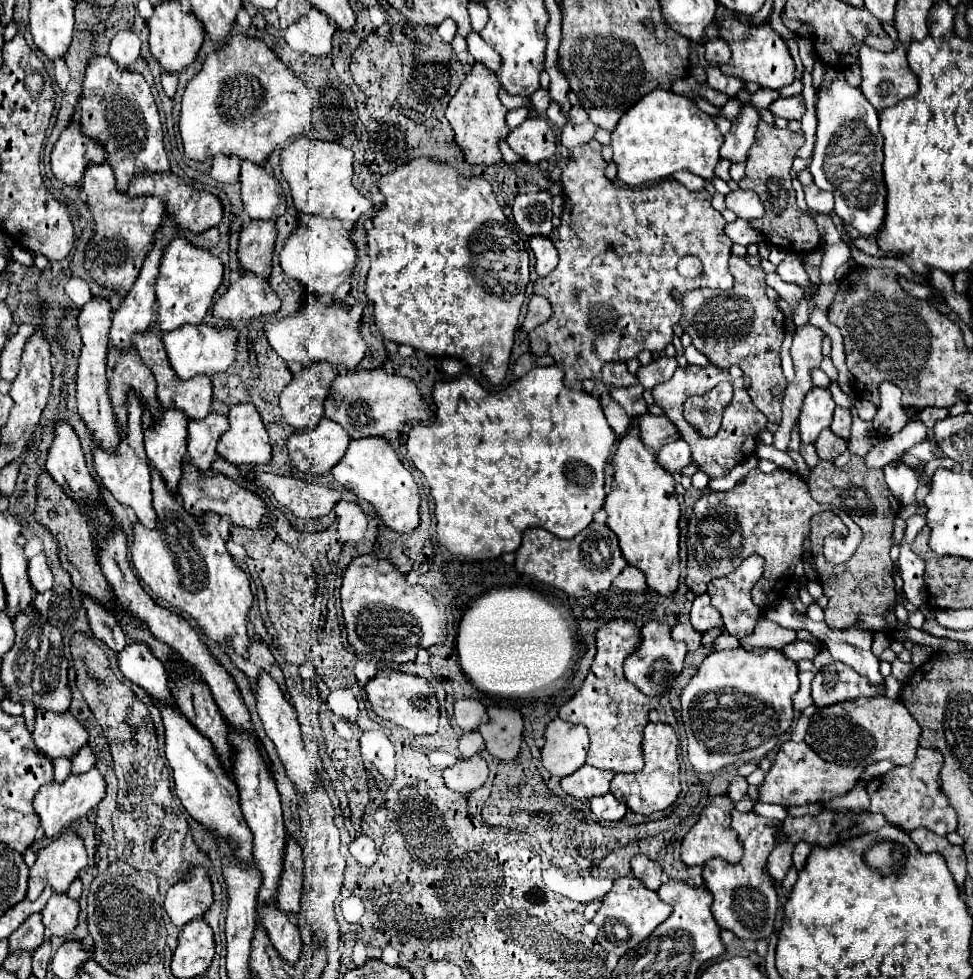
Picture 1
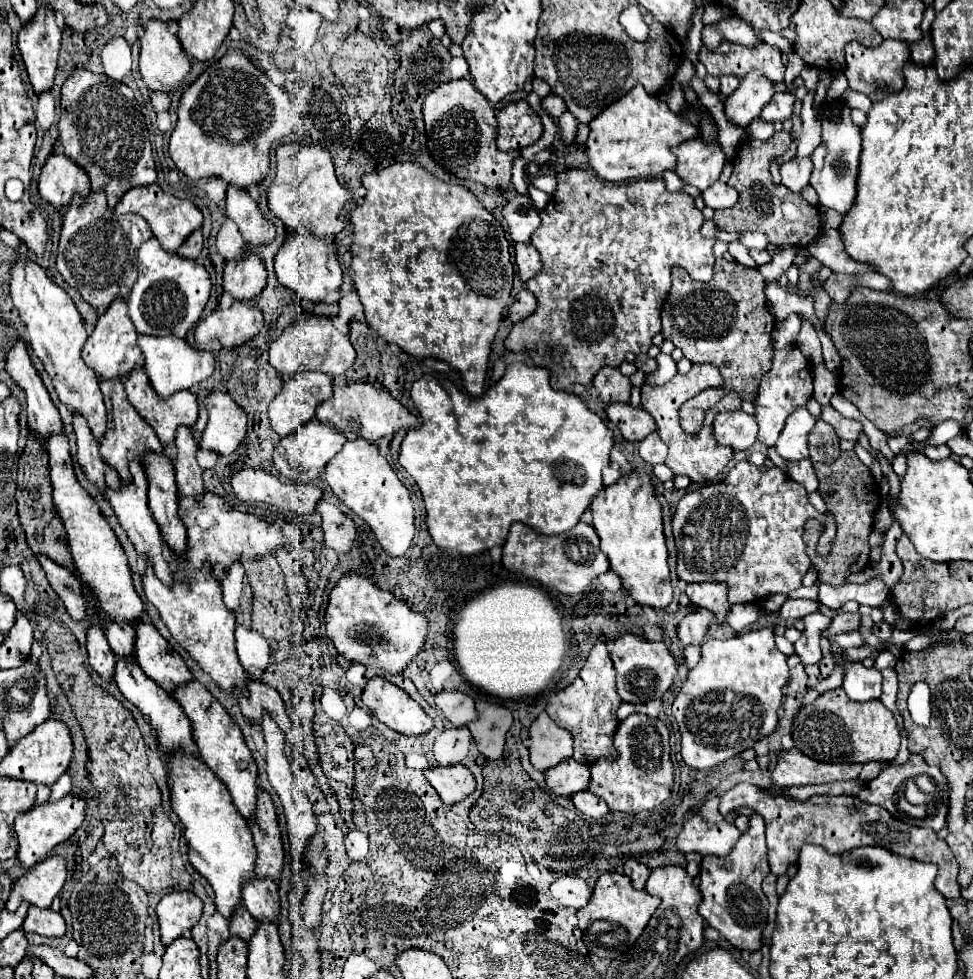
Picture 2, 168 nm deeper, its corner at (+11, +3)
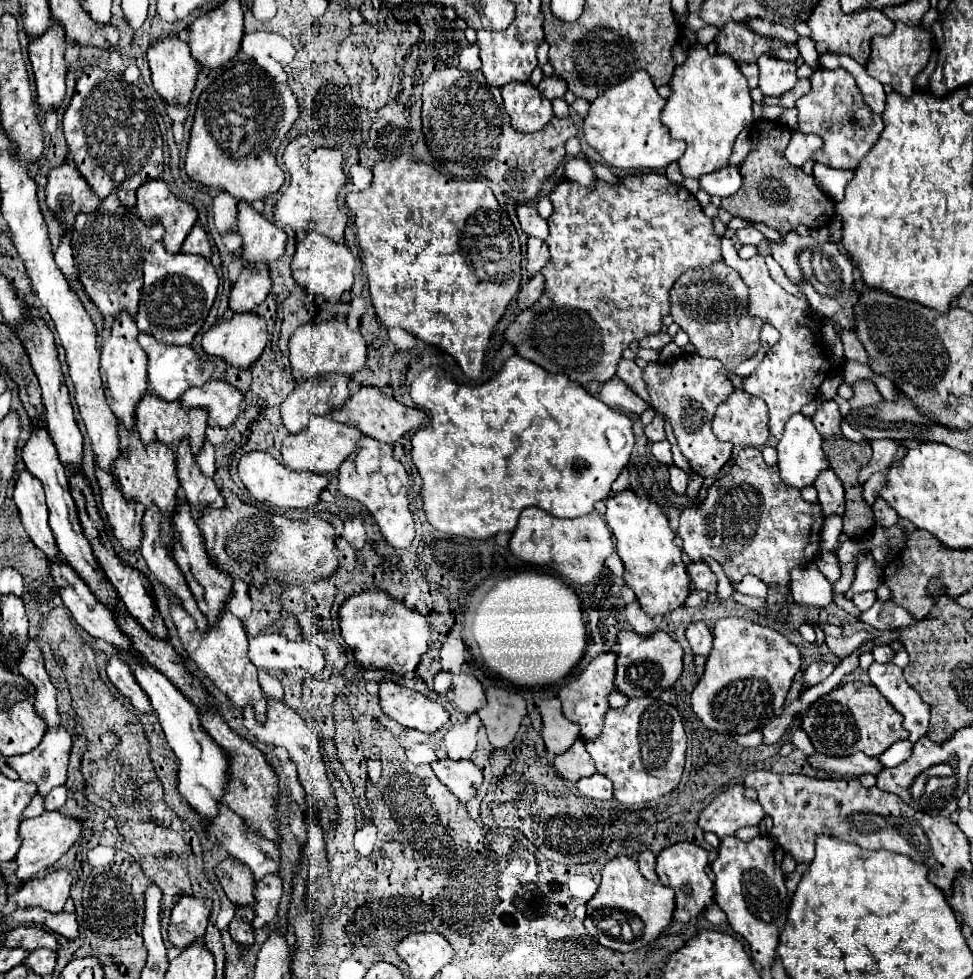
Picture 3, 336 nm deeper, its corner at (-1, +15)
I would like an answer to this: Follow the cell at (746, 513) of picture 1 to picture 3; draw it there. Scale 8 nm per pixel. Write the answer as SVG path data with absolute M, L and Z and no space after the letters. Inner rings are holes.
M741 448L733 458L733 466L729 468L729 472L713 482L713 486L707 492L707 498L699 506L687 506L681 512L677 534L683 540L683 550L693 562L701 560L701 556L711 556L723 566L727 578L733 584L739 584L743 576L753 574L761 578L767 586L789 586L791 570L795 566L809 564L819 552L821 528L821 506L803 500L797 488L785 486L779 478L777 466L769 466L763 460L759 448Z

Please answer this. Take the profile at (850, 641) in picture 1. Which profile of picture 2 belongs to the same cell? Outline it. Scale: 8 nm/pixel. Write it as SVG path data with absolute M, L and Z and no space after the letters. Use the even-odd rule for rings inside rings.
M831 642L831 656L837 668L845 672L843 690L851 700L867 702L881 696L881 672L877 668L867 668L859 660L847 660L845 650Z

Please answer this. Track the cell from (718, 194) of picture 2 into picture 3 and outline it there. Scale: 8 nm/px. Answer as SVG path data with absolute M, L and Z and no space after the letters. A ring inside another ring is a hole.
M725 166L725 168L717 170L717 172L711 172L711 174L701 176L699 182L701 182L701 188L709 196L727 198L727 196L735 194L741 188L741 174L733 166Z

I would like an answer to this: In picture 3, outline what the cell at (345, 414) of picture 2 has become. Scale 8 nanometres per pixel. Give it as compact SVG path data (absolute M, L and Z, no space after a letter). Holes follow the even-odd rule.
M361 388L353 398L347 400L347 404L339 410L333 410L331 412L331 418L341 422L341 424L349 424L349 426L355 426L359 428L365 436L369 438L375 438L379 442L385 442L385 444L395 444L397 440L401 440L407 432L419 428L421 424L427 424L429 418L423 410L409 410L407 406L399 404L393 396L385 396L383 390L379 388Z

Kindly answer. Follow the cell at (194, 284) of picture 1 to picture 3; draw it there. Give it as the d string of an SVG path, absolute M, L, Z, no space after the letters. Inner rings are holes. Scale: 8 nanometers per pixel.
M155 242L143 260L143 274L145 284L141 290L139 314L135 318L139 332L173 346L191 344L217 296L219 276L211 262L193 254L169 254L165 252L163 242Z

